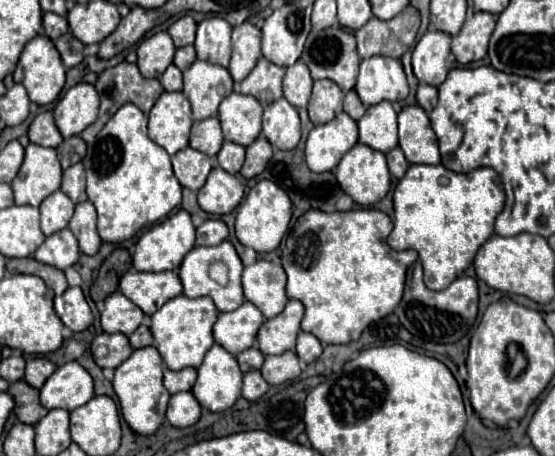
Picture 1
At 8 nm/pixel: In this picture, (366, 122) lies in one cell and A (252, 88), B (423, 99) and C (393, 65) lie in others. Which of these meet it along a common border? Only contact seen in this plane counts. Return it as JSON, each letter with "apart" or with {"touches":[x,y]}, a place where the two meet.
{"A":"apart","B":"apart","C":{"touches":[382,101]}}

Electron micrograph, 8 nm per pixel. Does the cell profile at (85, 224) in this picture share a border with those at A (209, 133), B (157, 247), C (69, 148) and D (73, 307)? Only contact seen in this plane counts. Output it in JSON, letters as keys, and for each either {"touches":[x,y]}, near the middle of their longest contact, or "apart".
{"A":"apart","B":"apart","C":"apart","D":"apart"}

